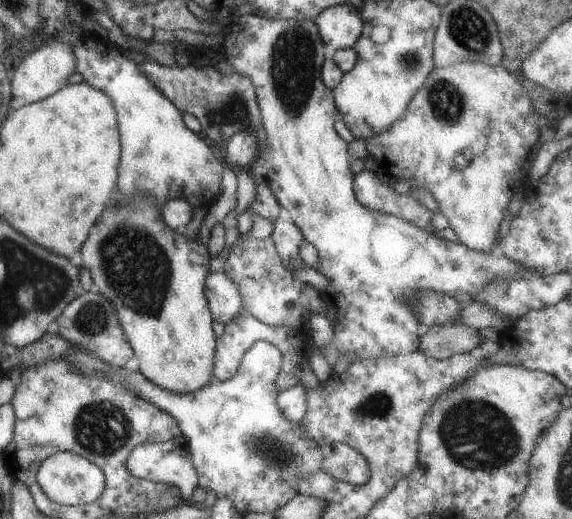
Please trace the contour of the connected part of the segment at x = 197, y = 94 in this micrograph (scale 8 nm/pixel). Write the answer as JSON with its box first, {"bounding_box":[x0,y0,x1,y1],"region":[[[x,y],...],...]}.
{"bounding_box":[138,61,266,156],"region":[[[145,61],[138,68],[152,81],[169,101],[183,113],[191,113],[199,119],[204,135],[213,141],[229,141],[239,132],[250,132],[257,140],[261,156],[266,149],[266,133],[256,102],[256,93],[248,77],[234,73],[219,73],[214,65],[195,67],[175,65],[167,67],[153,61]]]}

